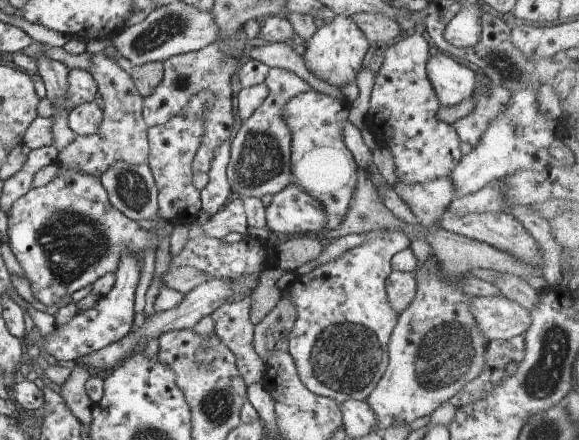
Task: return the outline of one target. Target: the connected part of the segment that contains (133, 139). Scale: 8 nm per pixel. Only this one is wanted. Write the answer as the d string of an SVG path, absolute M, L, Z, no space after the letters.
M102 52L91 55L89 67L94 77L100 97L104 101L103 120L97 134L76 136L74 141L65 148L63 162L74 165L77 170L84 170L89 174L100 177L104 171L119 160L131 164L144 164L149 154L147 129L143 118L143 97L138 93L132 76L128 74L116 61Z

